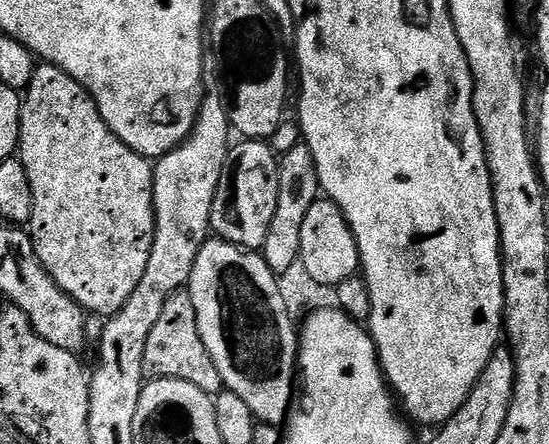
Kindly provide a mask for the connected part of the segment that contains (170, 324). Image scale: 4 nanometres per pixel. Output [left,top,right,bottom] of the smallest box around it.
[143,288,225,395]

